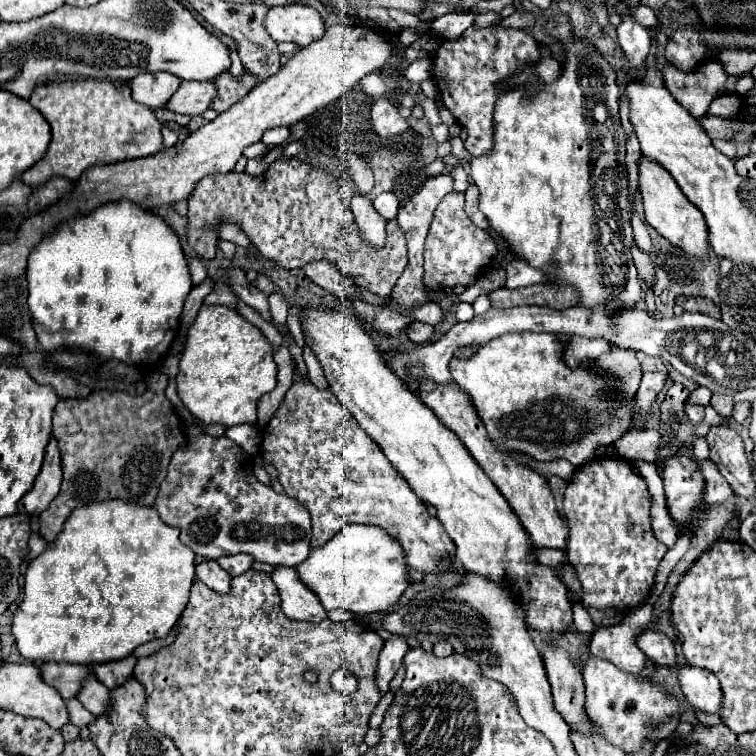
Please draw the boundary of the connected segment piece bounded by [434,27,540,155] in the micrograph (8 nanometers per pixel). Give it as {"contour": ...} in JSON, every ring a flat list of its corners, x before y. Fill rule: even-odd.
{"contour":[[468,27,458,41,444,41,438,47,438,55,434,55,434,81,446,109,468,131,464,147,470,155,486,155,492,149,492,113,496,99,502,95,494,89,494,83,512,77,518,67,534,63,538,57,538,43,522,29,500,29,498,39,498,29,494,27]]}

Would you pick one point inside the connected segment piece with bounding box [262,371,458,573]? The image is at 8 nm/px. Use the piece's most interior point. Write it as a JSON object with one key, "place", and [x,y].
{"place":[323,458]}

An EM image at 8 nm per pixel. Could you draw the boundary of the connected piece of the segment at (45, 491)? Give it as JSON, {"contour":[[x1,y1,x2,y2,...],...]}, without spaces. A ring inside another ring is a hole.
{"contour":[[52,439,48,443,48,449,46,449,46,459,44,459,44,465,42,465,42,471,40,475,36,477,36,483,32,487,30,493,26,493,22,499,20,499,20,505,18,505,18,513,24,513,24,515,40,515,46,505,56,497,58,489,60,489,60,481,62,481,62,467,60,467,60,451,58,451,58,445,56,441]]}

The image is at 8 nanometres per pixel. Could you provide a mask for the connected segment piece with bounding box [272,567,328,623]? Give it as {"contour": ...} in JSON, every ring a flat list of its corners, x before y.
{"contour":[[276,567,272,579,278,585,282,611,284,615,288,615,288,619,320,623,328,617,318,597,310,589,304,589,292,567]]}

